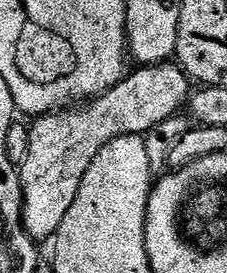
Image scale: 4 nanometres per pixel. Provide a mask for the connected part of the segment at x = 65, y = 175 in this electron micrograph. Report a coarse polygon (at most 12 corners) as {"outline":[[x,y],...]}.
{"outline":[[178,64],[144,65],[34,118],[23,228],[54,238],[96,155],[188,104]]}

